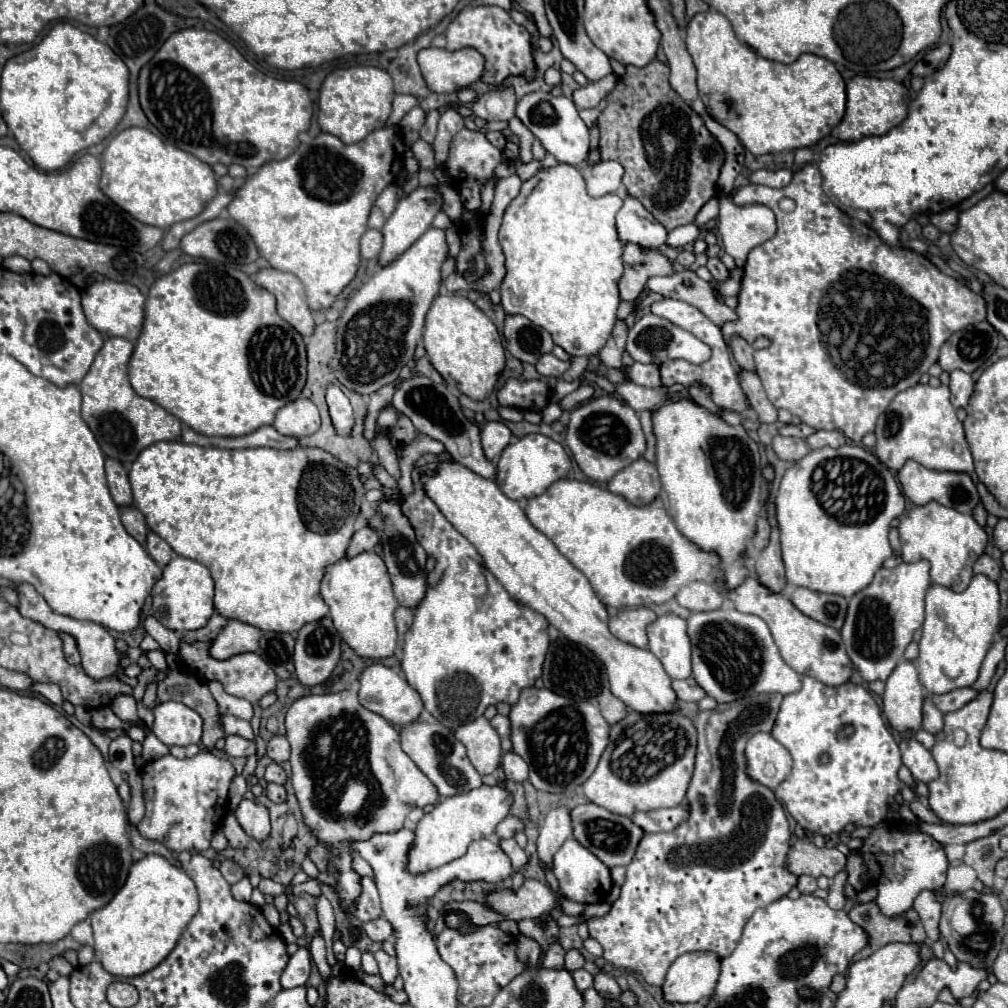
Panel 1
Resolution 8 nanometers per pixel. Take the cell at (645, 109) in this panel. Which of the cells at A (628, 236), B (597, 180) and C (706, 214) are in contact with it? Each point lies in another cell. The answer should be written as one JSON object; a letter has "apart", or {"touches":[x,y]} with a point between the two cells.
{"A":{"touches":[647,210]},"B":{"touches":[621,166]},"C":{"touches":[703,205]}}

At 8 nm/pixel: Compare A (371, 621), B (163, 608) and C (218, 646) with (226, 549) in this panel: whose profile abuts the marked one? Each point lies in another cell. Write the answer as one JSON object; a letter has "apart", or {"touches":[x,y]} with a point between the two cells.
{"A":{"touches":[320,584]},"B":{"touches":[209,572]},"C":{"touches":[248,623]}}

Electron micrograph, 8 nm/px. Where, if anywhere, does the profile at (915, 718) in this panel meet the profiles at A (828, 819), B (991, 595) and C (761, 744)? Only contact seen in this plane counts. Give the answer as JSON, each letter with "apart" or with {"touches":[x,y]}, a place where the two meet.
{"A":{"touches":[883,715]},"B":{"touches":[924,687]},"C":"apart"}

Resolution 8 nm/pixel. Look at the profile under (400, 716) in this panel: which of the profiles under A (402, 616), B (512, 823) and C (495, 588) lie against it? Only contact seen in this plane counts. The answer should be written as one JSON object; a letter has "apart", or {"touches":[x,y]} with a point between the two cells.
{"A":"apart","B":"apart","C":{"touches":[414,689]}}

